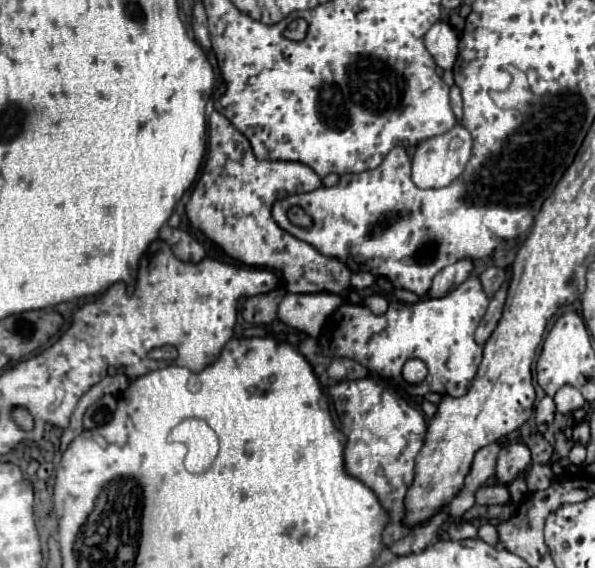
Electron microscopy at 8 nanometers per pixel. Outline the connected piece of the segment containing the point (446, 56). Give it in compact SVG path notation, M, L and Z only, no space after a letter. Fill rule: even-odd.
M446 21L434 23L424 37L424 45L428 53L434 57L438 67L452 69L458 57L458 33L450 23Z

